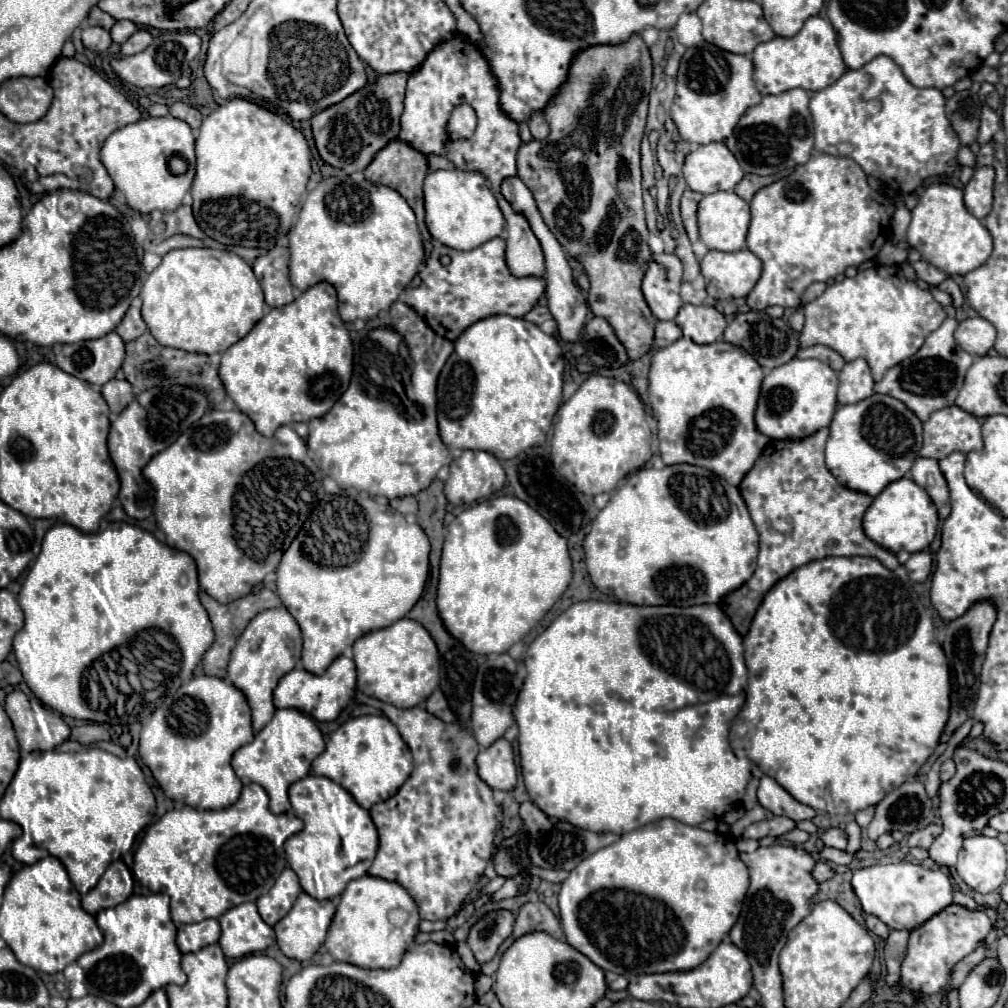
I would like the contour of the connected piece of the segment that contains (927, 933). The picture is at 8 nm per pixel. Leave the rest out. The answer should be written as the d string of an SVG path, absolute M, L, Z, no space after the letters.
M948 905L944 911L936 913L910 933L908 951L900 967L900 985L910 991L920 991L924 995L934 995L946 989L956 963L972 953L990 931L992 921L984 911L972 911L962 905Z

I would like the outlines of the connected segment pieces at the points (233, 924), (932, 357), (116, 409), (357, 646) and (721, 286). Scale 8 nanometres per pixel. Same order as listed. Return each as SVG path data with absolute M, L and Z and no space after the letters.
M242 903L228 909L220 919L222 937L218 945L230 959L260 953L274 943L274 929L262 921L254 903Z
M932 287L930 293L934 295L934 299L938 303L942 303L946 307L946 313L950 315L940 329L936 329L934 333L930 333L924 341L924 345L920 347L920 351L916 355L912 355L910 359L902 361L900 365L888 369L888 373L884 375L882 381L876 383L876 393L884 393L890 397L900 399L904 405L908 405L908 409L912 409L920 421L926 421L930 417L930 413L950 407L954 405L954 399L958 395L958 391L964 385L964 375L968 371L968 367L972 365L974 357L970 353L966 353L964 349L960 349L960 345L954 339L954 331L956 331L956 319L954 313L956 309L952 307L952 299L948 293L940 291L938 287Z
M112 379L108 381L104 387L102 387L102 397L106 399L108 407L112 413L122 413L132 401L134 401L134 389L132 385L128 385L128 381L118 381L118 379Z
M408 617L398 619L396 623L392 623L384 629L376 629L376 631L362 635L354 643L354 663L356 663L356 669L358 669L358 689L362 693L376 697L380 701L392 703L392 705L402 707L402 709L416 707L424 699L424 695L428 699L430 693L440 683L440 655L438 655L436 643L432 641L430 633L418 621L412 621Z
M748 249L734 253L708 251L700 267L706 279L706 291L716 301L746 297L762 273L762 261Z

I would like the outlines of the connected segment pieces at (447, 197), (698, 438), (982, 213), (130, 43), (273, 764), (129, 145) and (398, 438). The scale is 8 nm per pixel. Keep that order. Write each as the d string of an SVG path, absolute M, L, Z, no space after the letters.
M434 171L424 181L426 199L426 227L430 235L452 249L474 249L484 241L500 237L506 221L500 205L486 185L486 177L478 171Z
M680 337L672 345L658 349L652 357L648 399L658 421L662 461L666 465L700 465L724 477L730 485L740 485L744 475L754 467L756 459L762 455L764 447L770 441L766 435L758 431L754 421L762 379L764 371L760 369L758 361L752 355L744 353L744 349L740 349L738 345L726 341L698 345L692 339Z
M978 167L968 185L964 187L964 203L968 211L978 219L984 219L992 211L994 177L994 167Z
M138 29L124 45L122 45L122 55L134 55L144 51L152 43L152 35L146 29Z
M278 709L272 721L254 737L254 741L234 753L232 767L242 781L252 781L266 789L272 813L288 813L292 809L288 801L290 785L308 775L312 761L324 751L324 747L322 733L310 717L296 709Z
M170 115L144 117L112 133L100 151L100 159L108 169L116 189L126 195L126 203L134 211L174 211L194 181L194 133L186 121Z
M396 301L388 311L380 313L368 323L372 327L388 327L402 337L398 355L382 355L382 347L368 341L366 335L356 339L354 355L354 375L346 393L336 401L336 405L318 419L308 423L308 455L316 461L326 477L332 477L340 487L354 487L370 495L382 495L386 499L416 495L426 489L440 467L452 463L448 447L442 443L436 421L436 379L450 357L454 343L436 335L426 321L404 301Z

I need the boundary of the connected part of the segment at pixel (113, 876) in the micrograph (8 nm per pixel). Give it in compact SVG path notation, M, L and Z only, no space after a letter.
M121 860L110 864L98 885L90 889L82 899L82 909L96 915L100 909L116 907L133 893L134 878L129 867Z

